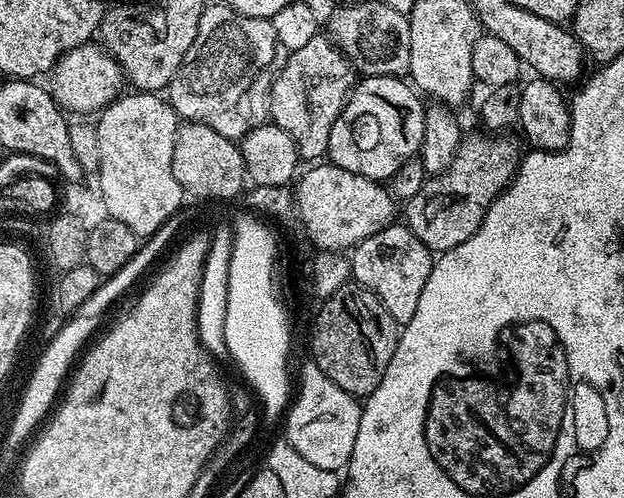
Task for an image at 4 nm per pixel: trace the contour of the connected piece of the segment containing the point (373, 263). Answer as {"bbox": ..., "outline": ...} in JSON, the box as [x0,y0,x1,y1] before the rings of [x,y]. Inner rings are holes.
{"bbox":[348,224,435,324],"outline":[[[395,224],[376,232],[376,236],[368,236],[368,240],[353,247],[348,259],[353,281],[373,292],[380,304],[388,308],[392,320],[405,324],[416,316],[420,292],[424,292],[424,284],[428,284],[435,259],[432,251],[406,225]]]}

